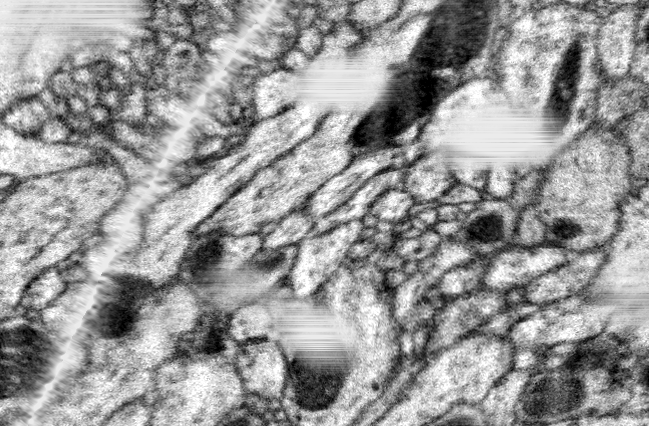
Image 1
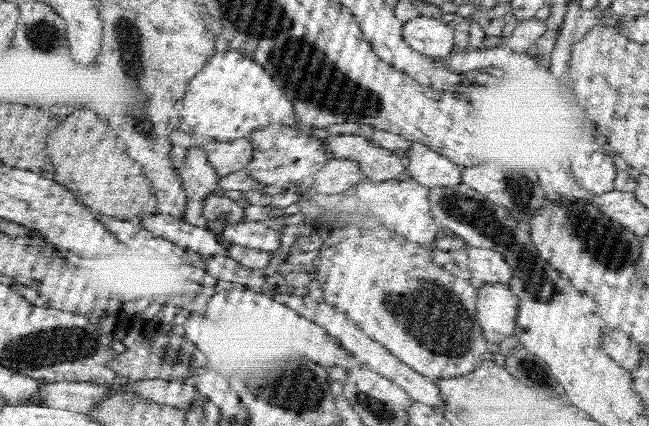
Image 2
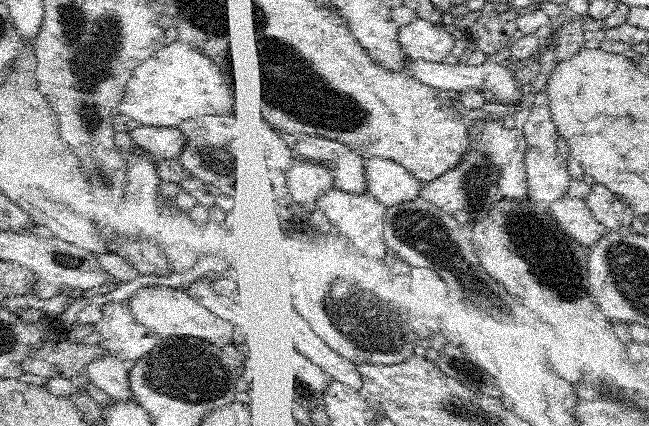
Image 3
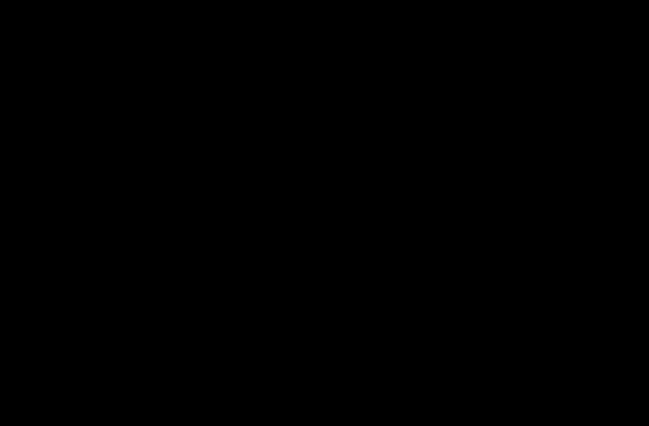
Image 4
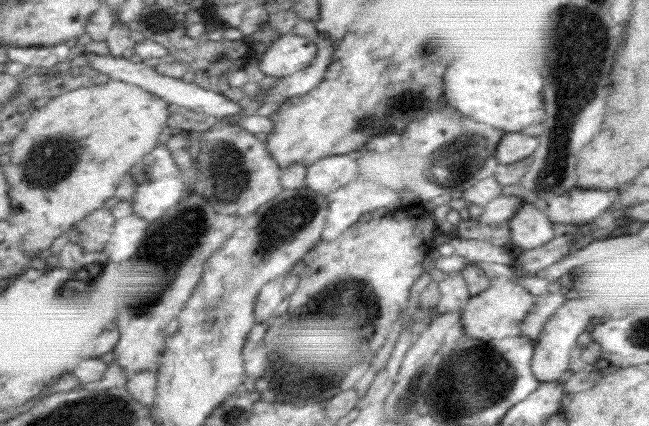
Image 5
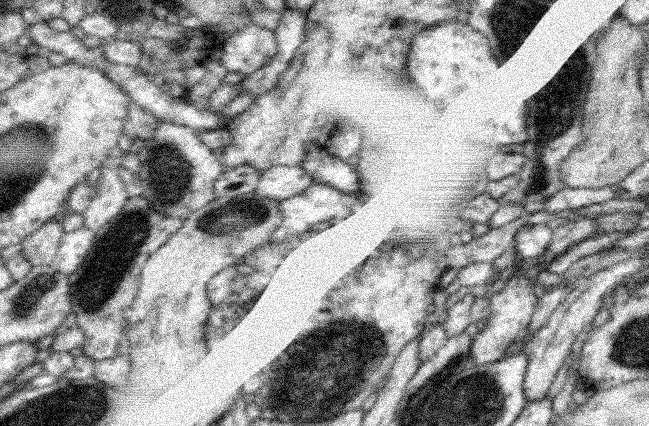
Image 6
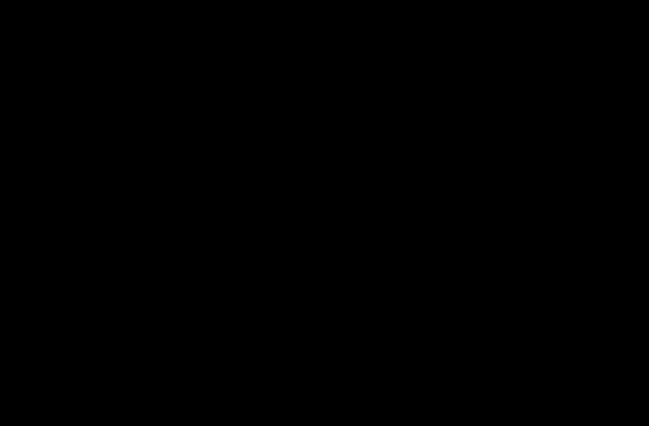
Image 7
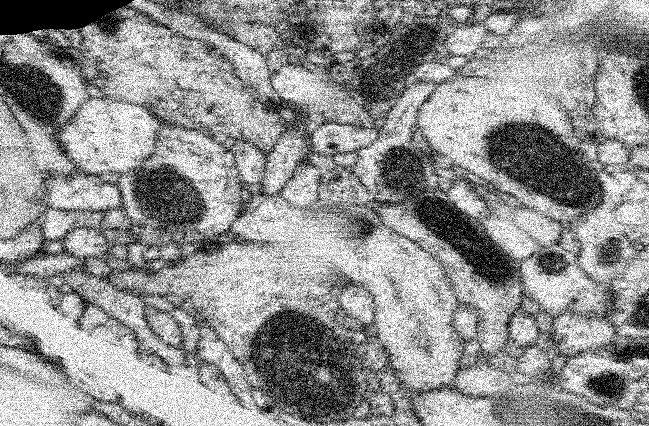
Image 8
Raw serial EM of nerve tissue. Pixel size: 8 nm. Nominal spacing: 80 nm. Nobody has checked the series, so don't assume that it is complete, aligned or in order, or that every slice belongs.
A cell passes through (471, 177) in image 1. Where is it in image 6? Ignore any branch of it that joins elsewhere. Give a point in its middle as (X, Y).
(501, 166)

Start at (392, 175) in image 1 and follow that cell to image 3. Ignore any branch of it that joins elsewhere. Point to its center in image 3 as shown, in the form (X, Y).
(348, 178)

